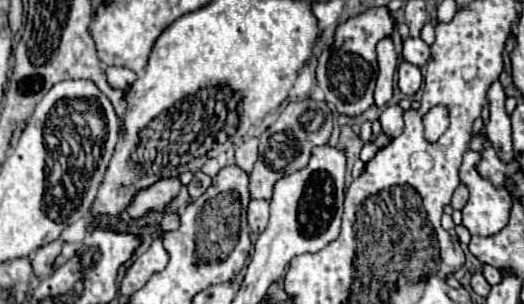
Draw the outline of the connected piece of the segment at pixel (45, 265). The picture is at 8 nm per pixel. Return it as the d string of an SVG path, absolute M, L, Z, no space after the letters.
M55 240L43 248L39 248L33 256L31 256L31 266L33 266L33 274L37 278L45 278L49 274L53 274L53 264L55 264L55 258L59 256L61 252L61 242Z

